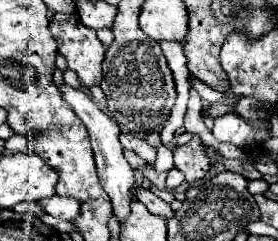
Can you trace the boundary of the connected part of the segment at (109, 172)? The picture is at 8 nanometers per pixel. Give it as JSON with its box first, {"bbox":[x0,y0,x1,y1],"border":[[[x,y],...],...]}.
{"bbox":[60,86,134,222],"border":[[[62,86],[60,88],[64,100],[68,100],[68,104],[72,104],[72,110],[76,110],[76,114],[80,116],[80,120],[84,120],[86,128],[88,128],[88,134],[90,134],[90,144],[92,144],[92,150],[94,150],[94,158],[96,158],[96,168],[98,168],[98,178],[100,178],[100,184],[102,188],[108,192],[110,200],[112,200],[112,210],[114,214],[118,216],[118,220],[122,222],[124,216],[128,216],[128,208],[130,208],[130,188],[134,184],[134,170],[130,168],[128,160],[124,158],[122,154],[122,144],[118,140],[120,136],[120,126],[110,118],[106,116],[92,100],[86,92],[82,90],[76,90],[76,88],[70,88],[70,86]]]}

